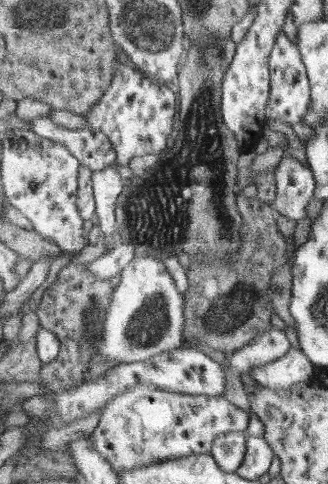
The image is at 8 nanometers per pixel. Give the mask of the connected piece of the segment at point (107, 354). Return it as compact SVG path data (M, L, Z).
M136 257L120 273L119 285L112 293L111 307L105 319L105 333L99 347L97 358L100 361L115 361L115 363L133 363L145 361L164 352L181 347L183 343L183 326L185 325L185 297L177 289L171 273L165 263L150 257Z

